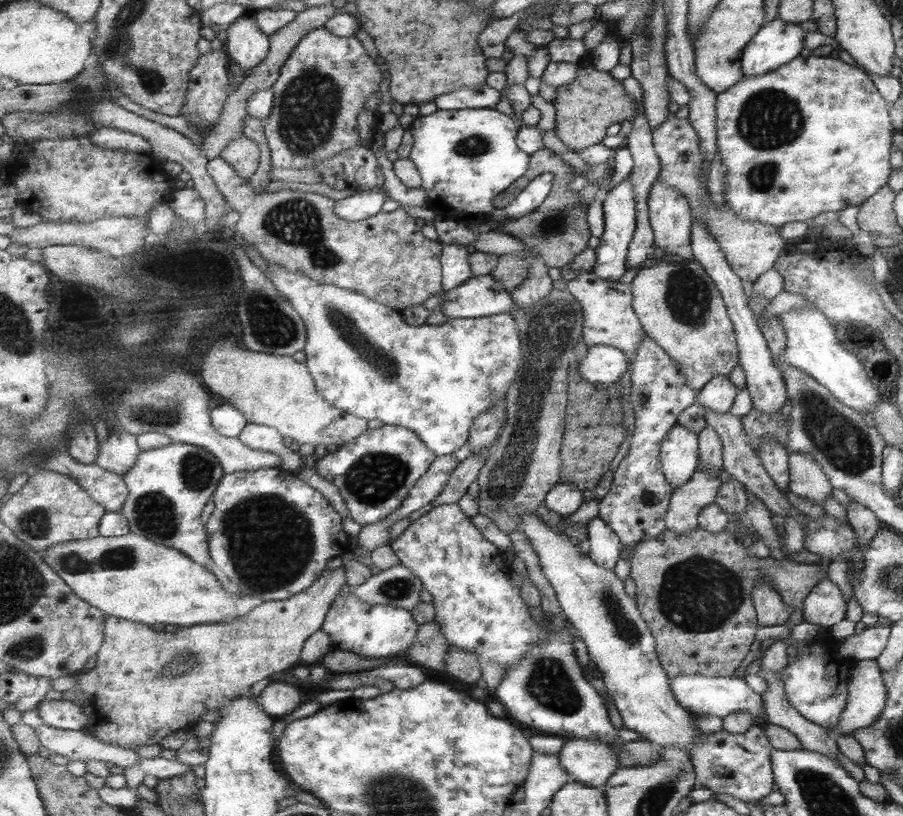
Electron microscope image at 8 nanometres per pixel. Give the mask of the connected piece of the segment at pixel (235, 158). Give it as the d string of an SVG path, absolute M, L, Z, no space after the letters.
M241 136L233 140L220 157L226 160L239 176L250 180L260 167L261 155L262 150L257 142Z

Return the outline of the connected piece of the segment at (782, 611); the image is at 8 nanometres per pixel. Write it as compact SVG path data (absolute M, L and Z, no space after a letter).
M766 582L754 584L752 596L757 611L757 624L777 626L783 625L789 619L791 609Z

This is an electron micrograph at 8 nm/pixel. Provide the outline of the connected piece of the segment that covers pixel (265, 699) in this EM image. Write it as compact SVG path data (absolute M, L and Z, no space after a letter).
M272 680L259 695L259 701L265 712L279 719L291 714L303 703L301 688L295 687L285 680Z

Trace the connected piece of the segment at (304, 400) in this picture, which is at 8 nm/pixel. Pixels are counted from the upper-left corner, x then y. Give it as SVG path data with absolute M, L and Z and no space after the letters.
M217 340L209 346L209 350L203 356L201 364L202 379L214 394L221 399L234 405L251 424L267 425L275 427L285 438L293 439L299 444L321 444L332 450L342 444L354 441L362 432L369 429L367 420L345 412L344 409L336 408L328 401L325 401L312 373L306 363L301 364L291 356L273 356L265 352L253 352L247 348L241 348L239 344L231 340Z

